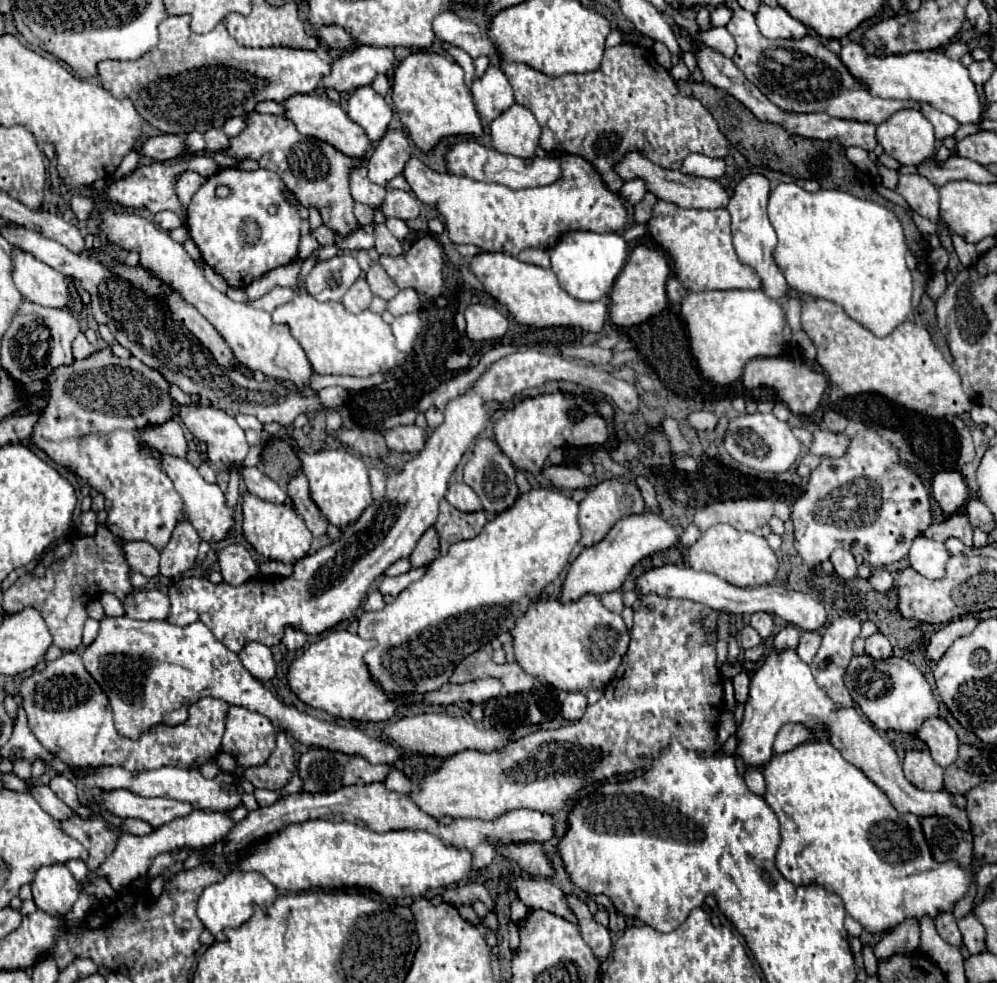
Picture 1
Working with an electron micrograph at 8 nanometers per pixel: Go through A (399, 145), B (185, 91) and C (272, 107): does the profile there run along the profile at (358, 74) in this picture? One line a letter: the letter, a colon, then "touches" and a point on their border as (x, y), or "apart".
A: apart
B: touches (326, 74)
C: apart

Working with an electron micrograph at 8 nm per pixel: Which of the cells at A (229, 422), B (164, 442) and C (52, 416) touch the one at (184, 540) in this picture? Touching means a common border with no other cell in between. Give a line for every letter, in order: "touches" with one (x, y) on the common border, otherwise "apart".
A: apart
B: apart
C: touches (171, 534)

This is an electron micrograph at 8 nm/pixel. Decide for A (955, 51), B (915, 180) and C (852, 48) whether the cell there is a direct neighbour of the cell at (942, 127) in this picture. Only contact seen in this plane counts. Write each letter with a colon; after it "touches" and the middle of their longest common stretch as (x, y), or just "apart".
A: apart
B: apart
C: touches (941, 111)

